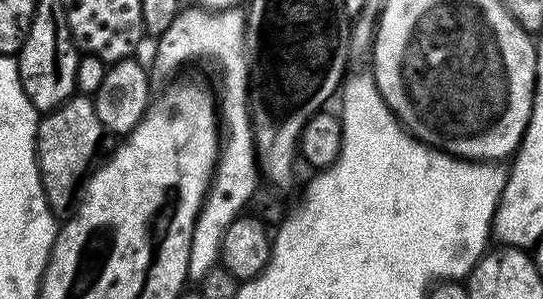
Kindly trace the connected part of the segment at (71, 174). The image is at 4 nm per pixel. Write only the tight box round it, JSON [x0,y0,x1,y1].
[36,92,109,220]

